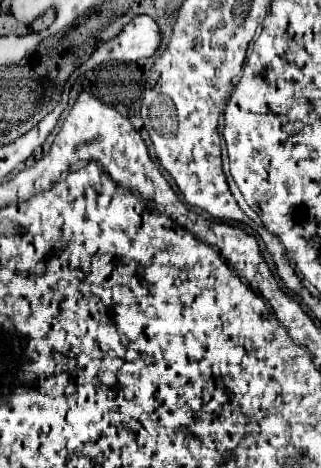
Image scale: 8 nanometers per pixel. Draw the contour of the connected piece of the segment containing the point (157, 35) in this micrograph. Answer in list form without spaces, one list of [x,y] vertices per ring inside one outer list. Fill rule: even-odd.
[[[137,16],[127,26],[123,26],[123,30],[115,38],[99,44],[89,62],[91,68],[107,60],[135,62],[153,56],[159,44],[161,44],[161,32],[155,20],[149,16]]]

